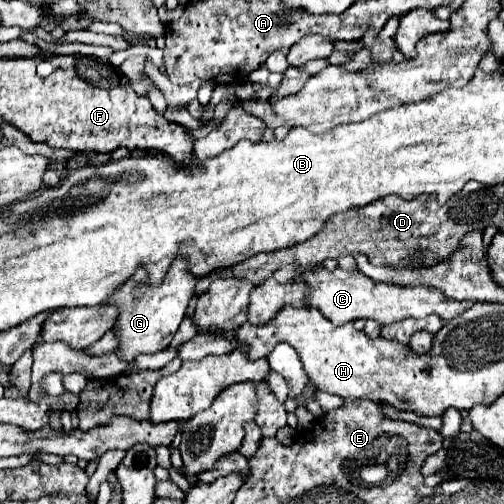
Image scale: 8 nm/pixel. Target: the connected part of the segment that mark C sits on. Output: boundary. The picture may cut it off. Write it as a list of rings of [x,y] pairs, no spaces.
[[[315,269],[307,275],[303,275],[301,281],[311,283],[311,293],[307,295],[307,305],[319,309],[333,325],[343,325],[355,319],[375,319],[381,325],[395,323],[399,319],[407,317],[427,317],[431,313],[437,313],[441,319],[453,319],[455,315],[463,313],[467,307],[471,307],[469,301],[455,301],[443,295],[443,291],[435,287],[399,287],[389,283],[375,283],[369,277],[365,277],[361,271],[327,271],[327,269]]]

